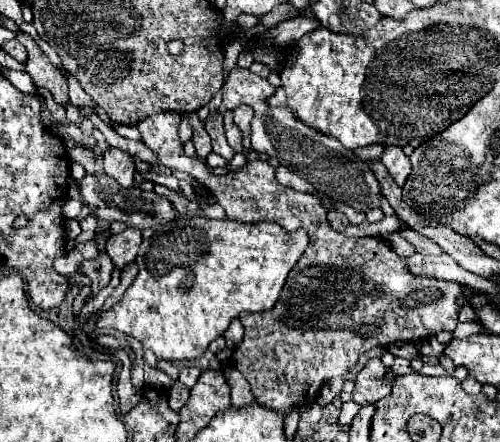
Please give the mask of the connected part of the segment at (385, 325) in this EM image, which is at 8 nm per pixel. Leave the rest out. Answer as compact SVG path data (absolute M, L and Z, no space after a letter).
M161 112L145 118L137 124L143 142L157 152L159 164L187 172L199 184L203 184L215 200L225 208L229 220L237 222L275 222L285 230L303 228L309 234L309 246L301 260L289 272L285 286L277 304L271 310L249 314L243 312L239 320L243 322L245 336L243 342L233 352L233 366L245 376L251 386L257 402L281 416L287 416L293 410L305 408L317 400L321 386L331 378L345 378L357 364L357 360L371 350L373 346L389 346L391 342L405 340L415 342L425 336L435 336L441 330L455 330L457 326L457 308L469 300L469 290L461 288L457 282L441 282L427 276L415 276L405 266L405 260L395 254L395 250L387 244L385 238L379 236L363 236L353 238L343 232L331 228L327 220L327 208L317 204L317 198L311 194L297 192L289 186L283 186L275 178L275 168L267 160L247 162L245 168L225 174L213 176L207 172L207 166L199 160L187 158L181 150L179 128L181 116L175 112Z

